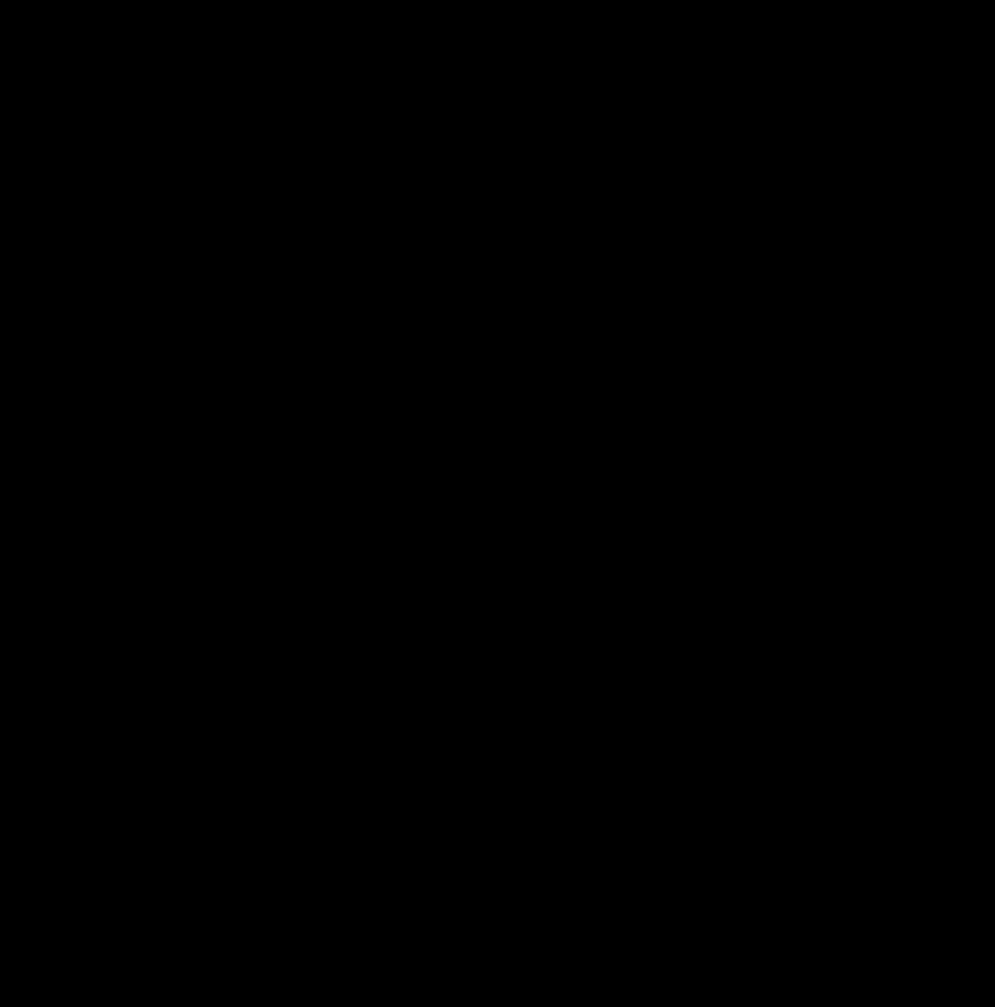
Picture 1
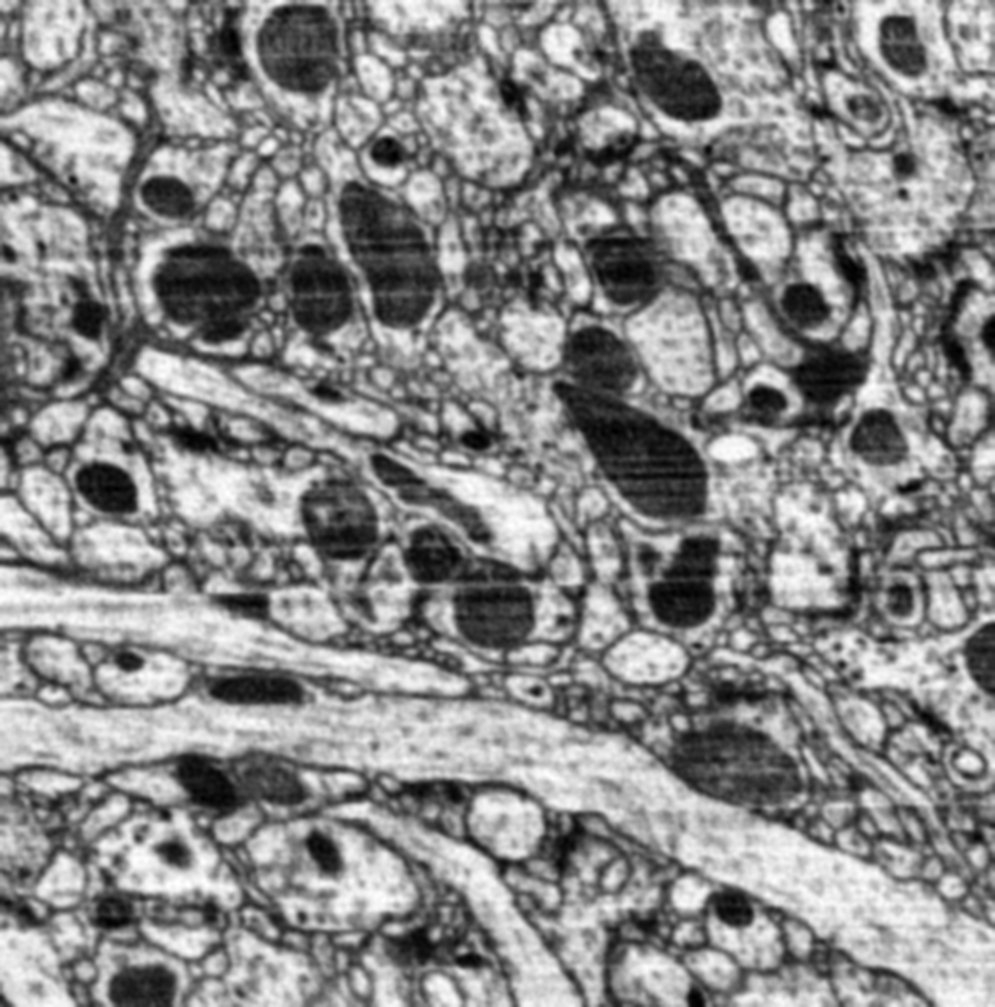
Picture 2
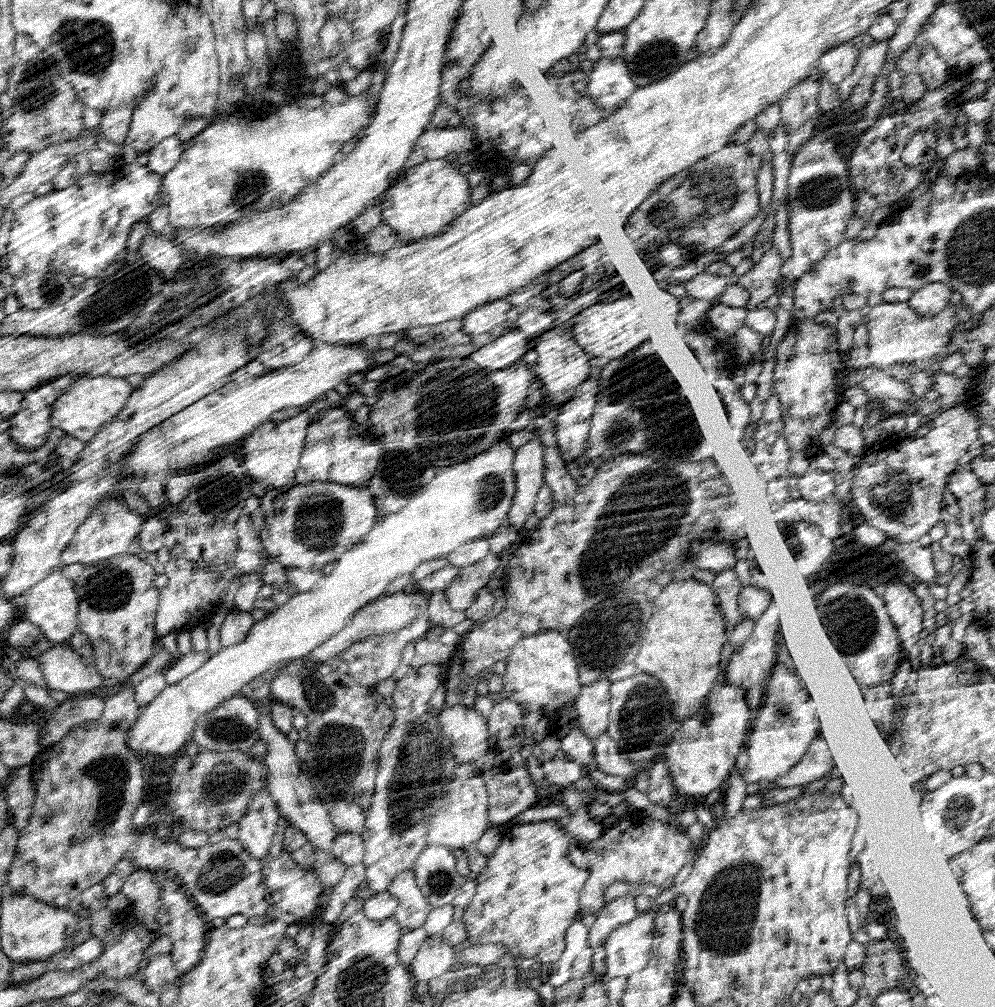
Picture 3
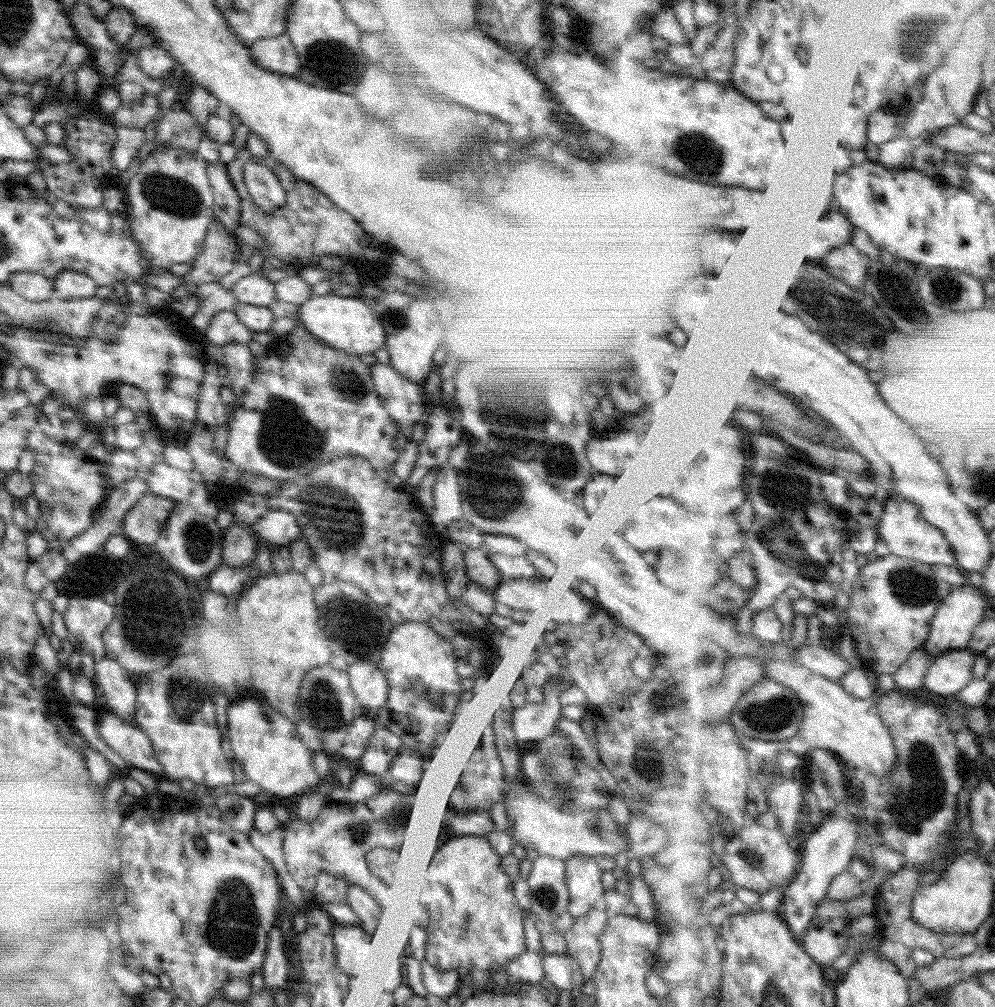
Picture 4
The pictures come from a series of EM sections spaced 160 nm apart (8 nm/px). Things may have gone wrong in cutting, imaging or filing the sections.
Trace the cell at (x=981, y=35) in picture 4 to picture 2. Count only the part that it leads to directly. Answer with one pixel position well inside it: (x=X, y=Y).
(x=141, y=987)

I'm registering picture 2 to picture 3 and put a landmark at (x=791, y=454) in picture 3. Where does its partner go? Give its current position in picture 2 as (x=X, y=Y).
(x=788, y=495)

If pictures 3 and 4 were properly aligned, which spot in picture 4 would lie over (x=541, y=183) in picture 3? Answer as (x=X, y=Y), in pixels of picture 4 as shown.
(x=430, y=180)

